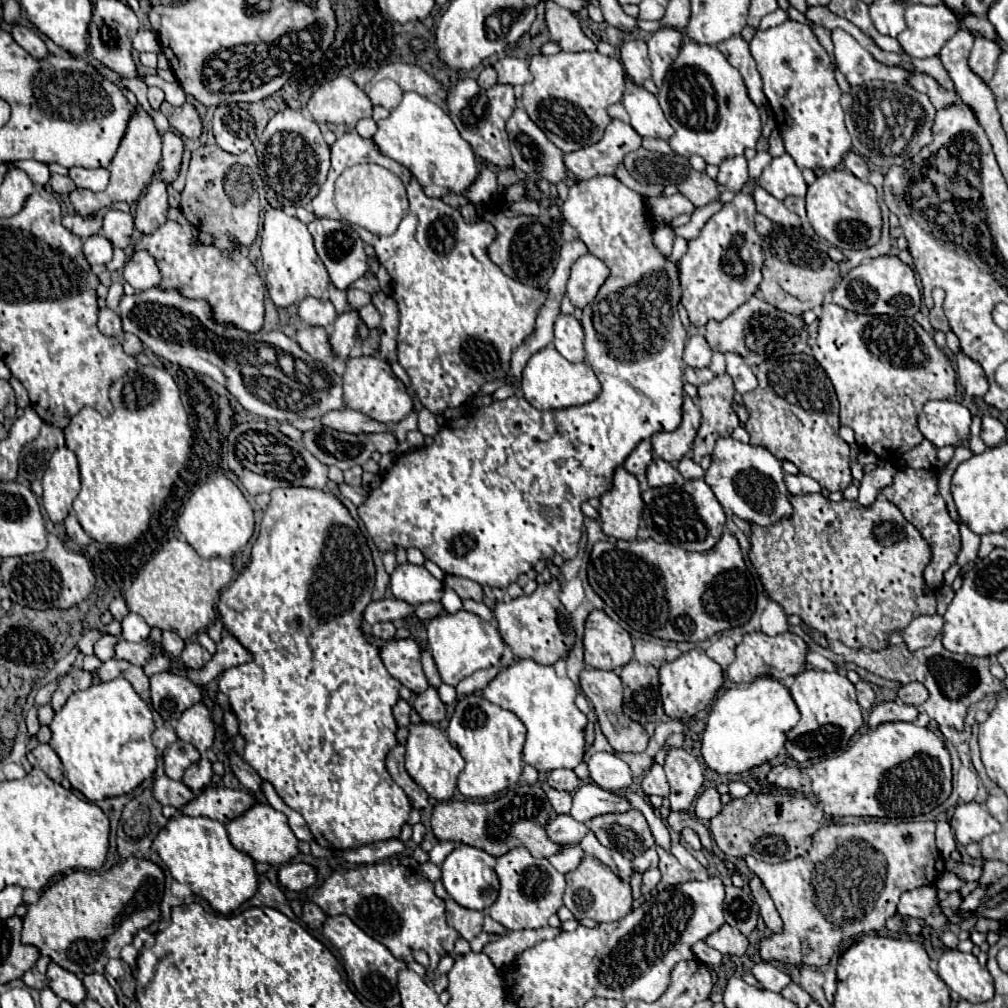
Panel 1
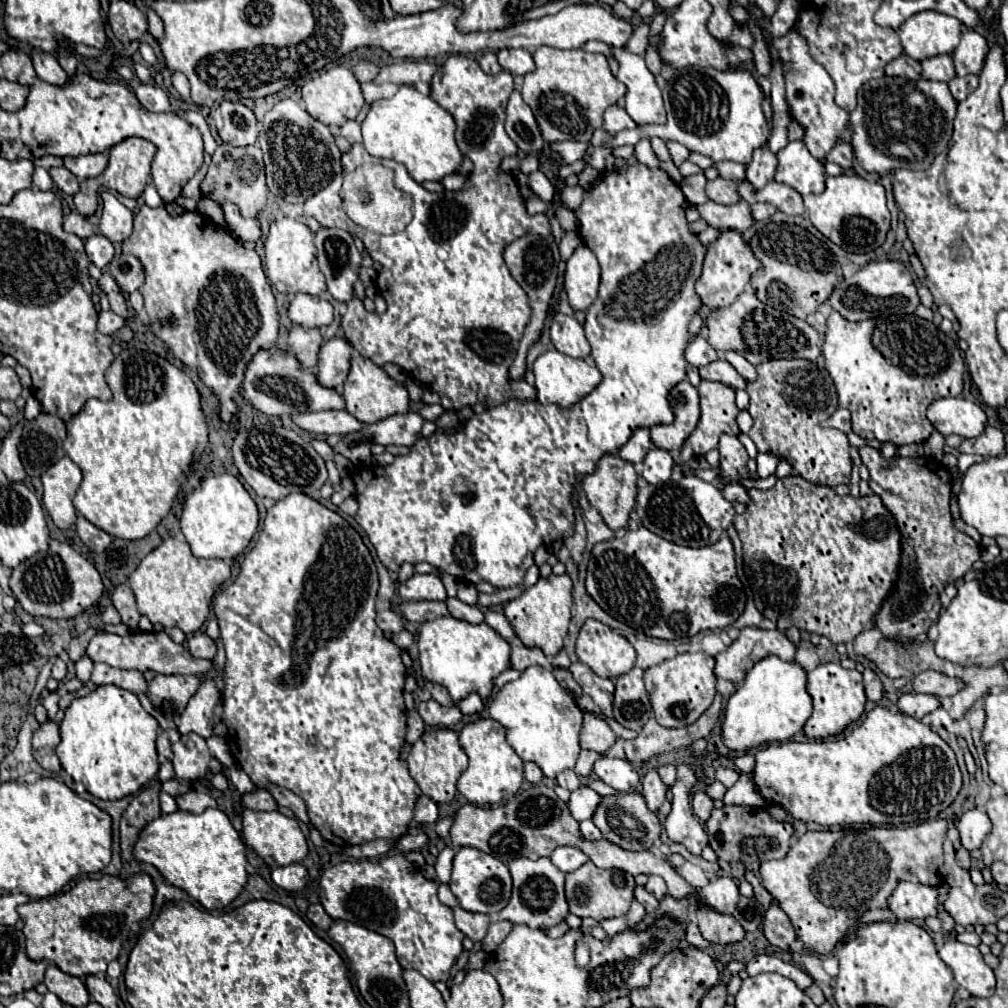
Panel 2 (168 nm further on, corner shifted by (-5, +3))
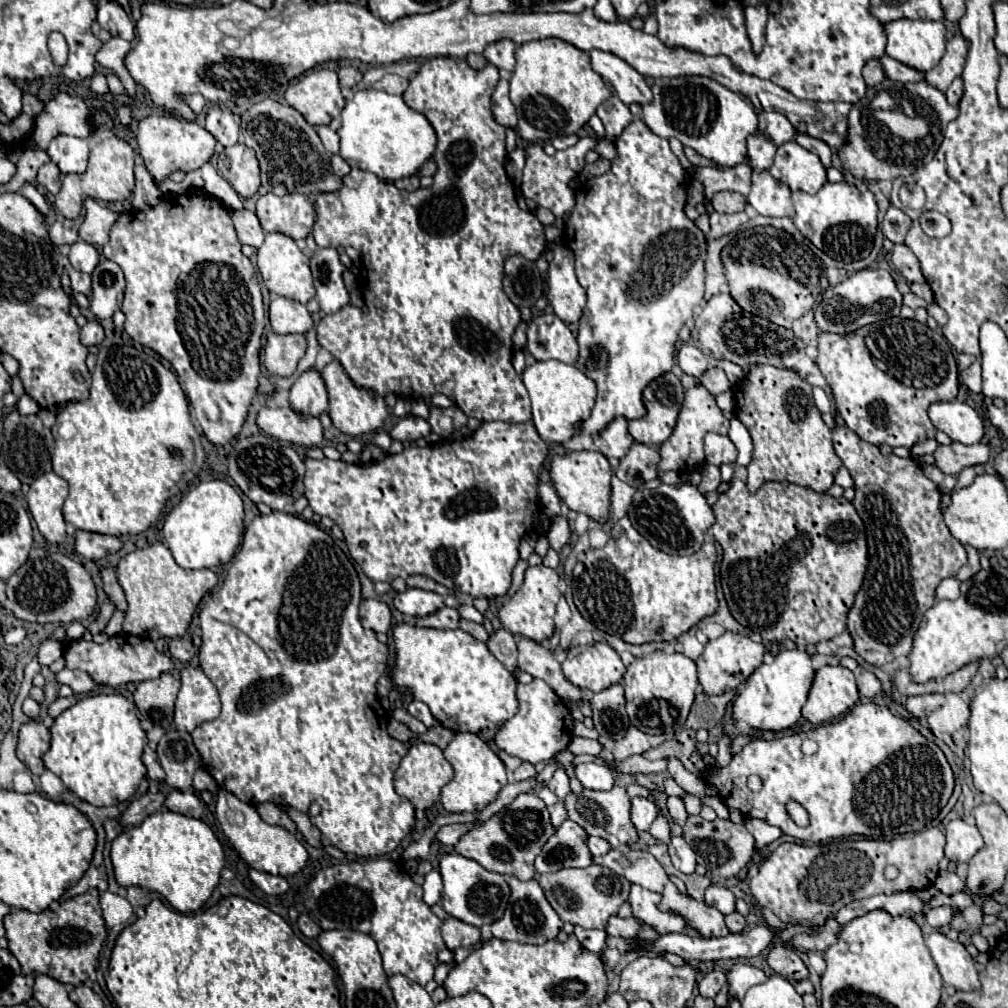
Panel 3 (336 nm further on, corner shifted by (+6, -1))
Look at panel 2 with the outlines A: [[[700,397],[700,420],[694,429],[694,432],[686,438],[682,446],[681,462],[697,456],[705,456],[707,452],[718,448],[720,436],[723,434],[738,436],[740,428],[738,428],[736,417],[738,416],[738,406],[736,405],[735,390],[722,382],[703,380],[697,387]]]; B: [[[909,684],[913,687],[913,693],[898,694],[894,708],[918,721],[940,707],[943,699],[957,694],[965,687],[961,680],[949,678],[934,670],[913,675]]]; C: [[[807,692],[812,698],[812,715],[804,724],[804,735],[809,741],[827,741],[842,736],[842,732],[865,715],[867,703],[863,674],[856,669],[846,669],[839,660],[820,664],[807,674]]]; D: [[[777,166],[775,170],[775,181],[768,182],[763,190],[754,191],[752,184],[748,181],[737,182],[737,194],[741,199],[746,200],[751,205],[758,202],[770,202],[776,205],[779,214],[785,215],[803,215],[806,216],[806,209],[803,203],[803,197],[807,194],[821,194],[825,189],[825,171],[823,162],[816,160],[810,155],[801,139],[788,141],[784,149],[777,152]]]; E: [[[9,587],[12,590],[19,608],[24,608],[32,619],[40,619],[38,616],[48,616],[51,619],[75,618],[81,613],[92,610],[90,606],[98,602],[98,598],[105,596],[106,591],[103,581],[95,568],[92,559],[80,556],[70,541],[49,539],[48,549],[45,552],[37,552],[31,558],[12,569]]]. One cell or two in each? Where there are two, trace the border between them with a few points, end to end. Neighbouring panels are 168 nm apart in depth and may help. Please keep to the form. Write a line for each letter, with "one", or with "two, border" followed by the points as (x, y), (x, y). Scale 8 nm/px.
A: one
B: two, border (913, 693), (929, 693), (941, 702)
C: one
D: two, border (775, 181), (791, 186), (802, 197)
E: one

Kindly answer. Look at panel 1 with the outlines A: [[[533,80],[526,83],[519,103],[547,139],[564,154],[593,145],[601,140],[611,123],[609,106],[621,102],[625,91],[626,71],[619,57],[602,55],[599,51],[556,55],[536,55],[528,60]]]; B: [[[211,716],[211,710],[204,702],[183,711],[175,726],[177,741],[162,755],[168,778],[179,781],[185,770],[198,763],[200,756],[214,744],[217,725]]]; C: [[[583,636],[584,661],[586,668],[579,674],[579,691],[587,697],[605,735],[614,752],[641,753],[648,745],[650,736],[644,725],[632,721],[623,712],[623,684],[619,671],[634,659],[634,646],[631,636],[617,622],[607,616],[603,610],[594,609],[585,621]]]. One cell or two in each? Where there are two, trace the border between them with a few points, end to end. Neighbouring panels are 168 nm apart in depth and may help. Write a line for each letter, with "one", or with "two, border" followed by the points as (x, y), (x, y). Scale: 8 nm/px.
A: one
B: two, border (177, 738), (189, 742), (201, 754)
C: two, border (586, 666), (602, 669), (618, 672)

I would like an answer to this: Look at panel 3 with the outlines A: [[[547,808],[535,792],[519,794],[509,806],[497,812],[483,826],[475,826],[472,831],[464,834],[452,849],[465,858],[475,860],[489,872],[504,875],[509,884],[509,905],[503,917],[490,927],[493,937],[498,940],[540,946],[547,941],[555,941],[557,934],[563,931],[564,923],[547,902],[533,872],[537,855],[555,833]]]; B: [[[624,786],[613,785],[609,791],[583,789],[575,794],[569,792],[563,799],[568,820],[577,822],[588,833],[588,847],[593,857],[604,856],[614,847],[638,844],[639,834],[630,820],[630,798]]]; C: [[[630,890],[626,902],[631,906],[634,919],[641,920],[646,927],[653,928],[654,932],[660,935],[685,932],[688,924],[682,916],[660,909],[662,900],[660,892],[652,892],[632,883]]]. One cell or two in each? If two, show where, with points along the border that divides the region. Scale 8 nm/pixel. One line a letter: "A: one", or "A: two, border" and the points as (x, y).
A: two, border (504, 875), (514, 875), (523, 880), (530, 879), (534, 875)
B: two, border (589, 836), (602, 837), (613, 847)
C: one

